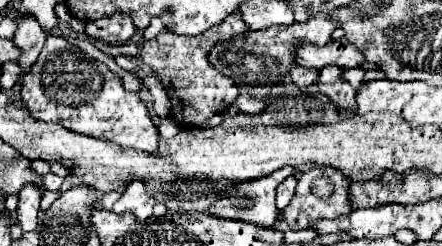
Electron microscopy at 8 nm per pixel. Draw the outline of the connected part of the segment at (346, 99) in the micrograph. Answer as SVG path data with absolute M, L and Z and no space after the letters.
M326 65L324 69L320 69L318 89L320 93L328 95L338 109L356 111L356 89L344 79L344 71L338 65Z

